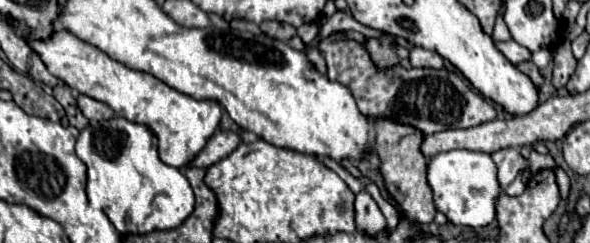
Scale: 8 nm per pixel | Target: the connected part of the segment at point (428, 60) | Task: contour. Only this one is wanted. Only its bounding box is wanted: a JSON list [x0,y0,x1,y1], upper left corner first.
[409,47,443,69]

